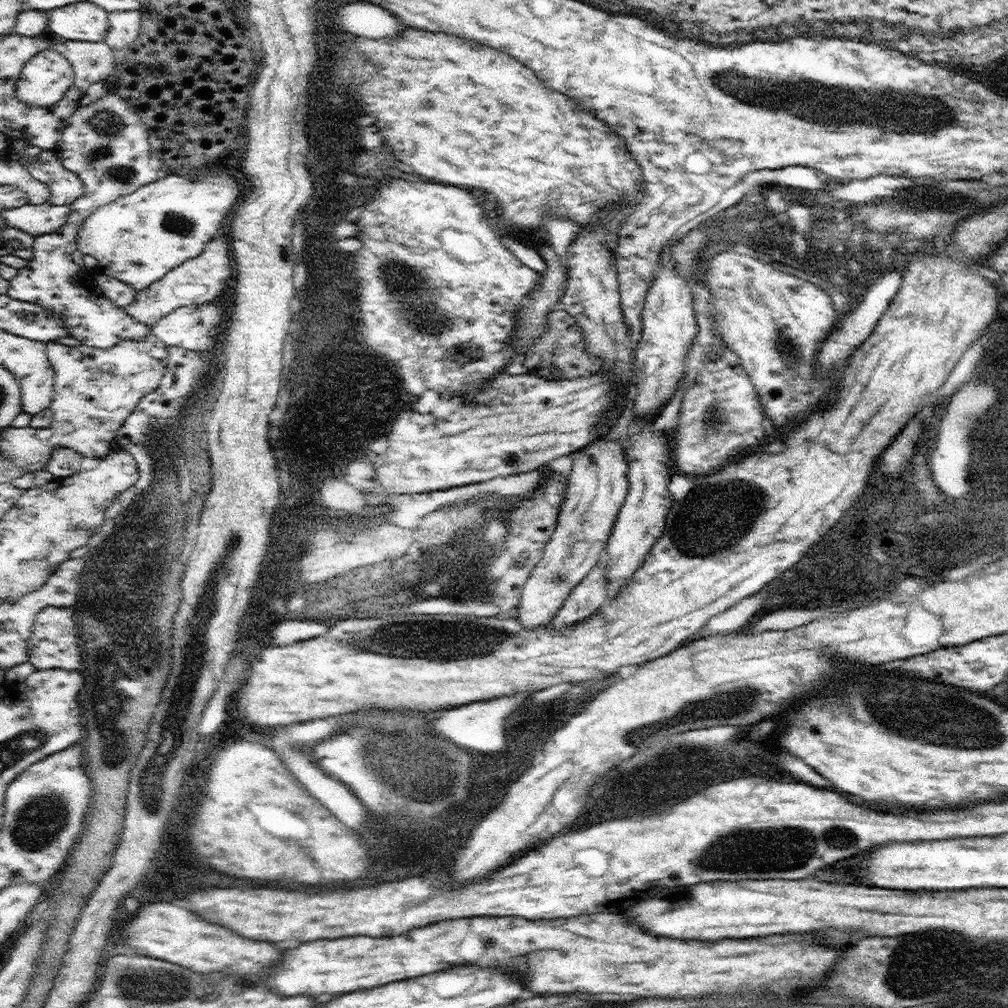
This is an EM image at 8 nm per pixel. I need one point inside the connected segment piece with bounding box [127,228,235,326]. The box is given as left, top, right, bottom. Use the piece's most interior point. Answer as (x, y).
(198, 281)

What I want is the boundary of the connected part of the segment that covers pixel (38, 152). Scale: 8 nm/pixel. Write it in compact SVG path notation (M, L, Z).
M29 144L29 148L25 148L23 152L19 150L13 152L19 154L23 164L33 174L33 178L49 184L53 192L49 200L51 204L71 206L71 202L79 200L85 194L85 182L81 182L81 178L75 172L63 166L63 160L55 154L55 150L43 150L39 146Z

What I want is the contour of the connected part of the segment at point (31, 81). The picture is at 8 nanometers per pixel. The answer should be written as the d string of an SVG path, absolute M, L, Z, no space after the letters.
M59 50L39 52L19 78L19 96L23 102L39 108L51 108L65 100L77 80L77 70Z

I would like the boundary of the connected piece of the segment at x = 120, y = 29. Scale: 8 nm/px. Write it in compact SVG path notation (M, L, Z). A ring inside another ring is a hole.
M127 10L127 12L111 12L111 30L109 40L111 48L127 48L127 44L135 42L141 36L141 22L143 12L141 10Z

